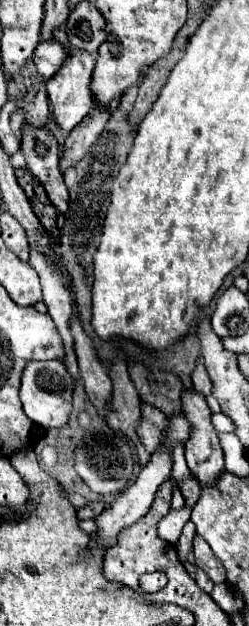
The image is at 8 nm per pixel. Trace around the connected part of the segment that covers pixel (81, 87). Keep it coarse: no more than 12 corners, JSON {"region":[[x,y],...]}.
{"region":[[64,26],[54,38],[70,58],[46,82],[54,122],[70,134],[94,108],[94,56]]}

